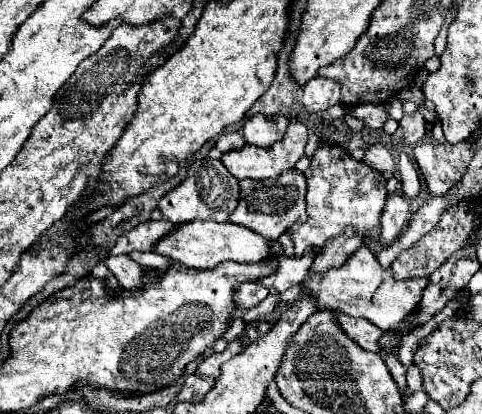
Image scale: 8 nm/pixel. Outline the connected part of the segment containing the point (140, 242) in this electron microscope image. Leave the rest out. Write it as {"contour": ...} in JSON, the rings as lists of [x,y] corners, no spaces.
{"contour":[[[149,220],[143,222],[141,226],[133,228],[131,232],[123,234],[117,244],[113,246],[111,254],[131,254],[135,250],[139,252],[151,252],[155,248],[155,242],[163,236],[167,236],[167,232],[171,232],[175,226],[167,220]]]}

